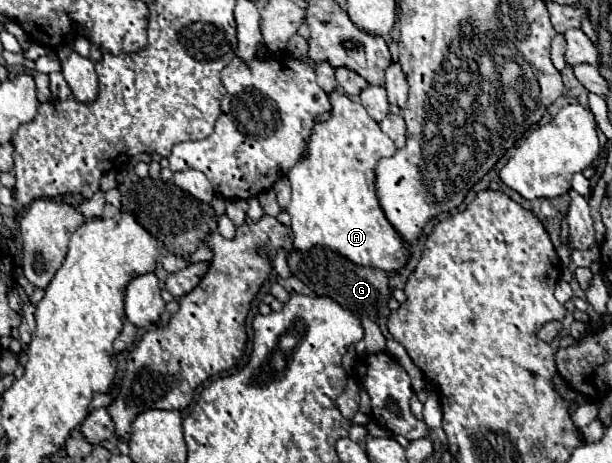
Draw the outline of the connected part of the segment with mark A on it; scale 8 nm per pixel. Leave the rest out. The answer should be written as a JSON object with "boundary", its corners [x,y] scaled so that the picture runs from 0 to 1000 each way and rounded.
{"boundary":[[[549,192],[539,201],[539,218],[542,218],[542,257],[513,270],[510,292],[500,300],[497,339],[471,374],[471,387],[477,395],[477,434],[471,443],[471,464],[477,469],[474,495],[480,508],[477,533],[493,546],[510,542],[513,533],[526,533],[572,559],[578,572],[611,577],[631,590],[650,590],[670,559],[670,529],[660,525],[654,503],[631,473],[618,438],[614,378],[611,378],[618,343],[641,339],[647,317],[641,300],[631,287],[624,287],[618,266],[598,244],[598,235],[588,222],[572,218],[565,201]]]}

